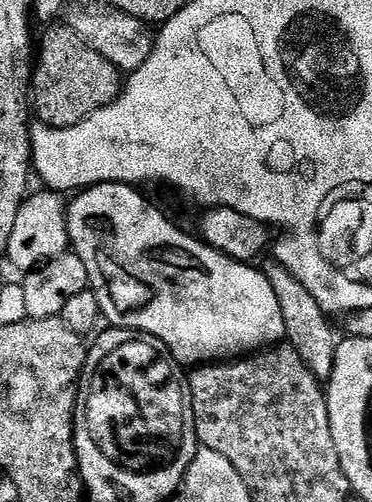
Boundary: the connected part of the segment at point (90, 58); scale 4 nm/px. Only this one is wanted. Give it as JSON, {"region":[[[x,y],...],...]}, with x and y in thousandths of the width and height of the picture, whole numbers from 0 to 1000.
{"region":[[[145,48],[113,76],[113,102],[99,102],[86,157],[86,211],[105,243],[145,255],[183,255],[215,247],[247,223],[301,207],[333,177],[333,147],[285,120],[258,96],[237,90],[185,48]]]}

